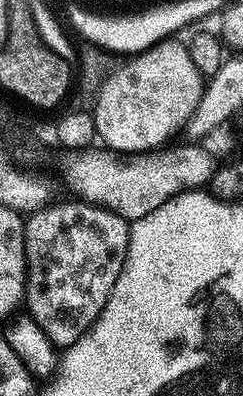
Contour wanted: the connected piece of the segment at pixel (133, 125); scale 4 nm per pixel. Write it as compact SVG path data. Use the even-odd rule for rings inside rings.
M173 37L162 39L154 47L148 47L146 51L139 51L136 55L126 58L121 68L117 67L107 75L101 90L95 96L91 114L97 126L98 140L108 150L114 153L152 152L152 147L167 142L176 131L178 134L191 117L191 113L195 113L195 105L199 105L203 90L203 77L191 62L188 46L184 42L176 43L177 41Z

